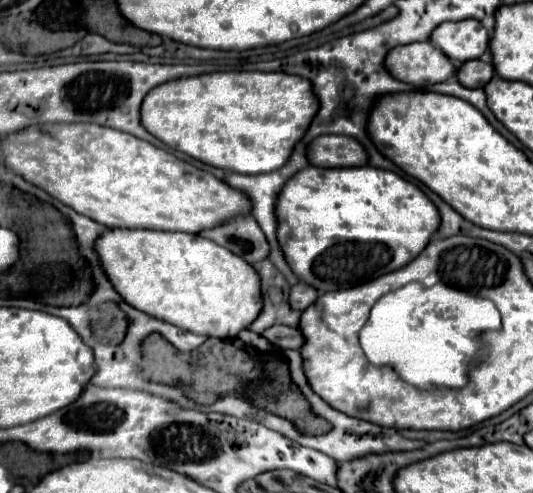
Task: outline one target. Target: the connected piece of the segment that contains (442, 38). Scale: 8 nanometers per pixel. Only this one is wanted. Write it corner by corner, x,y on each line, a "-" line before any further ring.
476,19
442,23
434,29
430,43
456,63
480,59
490,45
488,31

